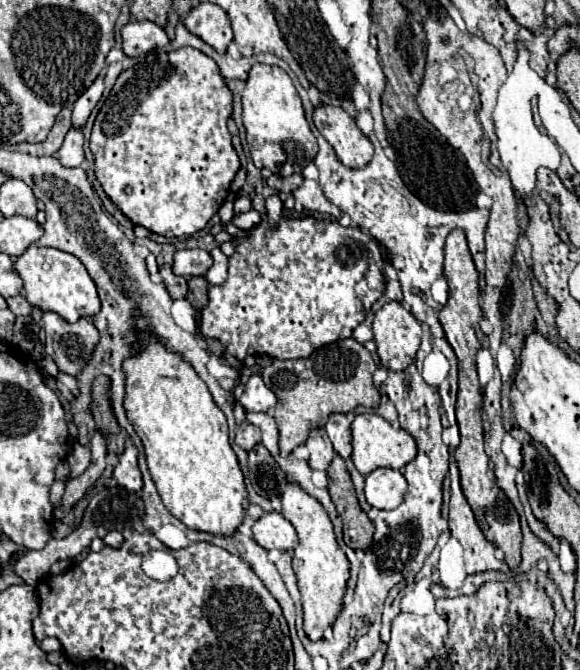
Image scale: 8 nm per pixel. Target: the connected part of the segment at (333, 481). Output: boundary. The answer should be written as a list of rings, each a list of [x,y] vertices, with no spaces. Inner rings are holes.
[[[334,455],[328,467],[328,481],[330,481],[328,491],[330,491],[332,503],[336,505],[336,511],[344,523],[346,545],[350,549],[368,549],[372,543],[374,525],[358,505],[354,485],[350,481],[344,459],[340,455]]]

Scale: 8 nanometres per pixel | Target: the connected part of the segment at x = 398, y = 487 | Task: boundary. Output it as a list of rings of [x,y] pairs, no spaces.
[[[374,469],[366,475],[366,501],[376,509],[394,509],[406,497],[406,479],[396,469]]]

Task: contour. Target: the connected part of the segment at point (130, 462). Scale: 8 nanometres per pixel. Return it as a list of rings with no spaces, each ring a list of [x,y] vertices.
[[[128,441],[124,453],[118,459],[118,465],[114,467],[114,479],[120,487],[126,487],[126,491],[140,491],[142,489],[142,475],[138,469],[138,451]]]

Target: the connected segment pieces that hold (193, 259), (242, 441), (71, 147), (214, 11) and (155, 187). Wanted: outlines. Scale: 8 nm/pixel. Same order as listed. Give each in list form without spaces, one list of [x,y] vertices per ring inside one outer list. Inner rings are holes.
[[[180,249],[174,255],[174,273],[182,277],[204,275],[212,265],[212,257],[204,249]]]
[[[246,425],[246,429],[242,429],[242,431],[236,433],[234,441],[236,441],[238,447],[250,451],[256,443],[260,443],[260,429],[254,427],[254,425]]]
[[[72,127],[64,139],[64,145],[60,147],[58,151],[58,159],[62,165],[66,167],[78,167],[84,163],[84,133],[82,133],[82,127],[76,129]]]
[[[200,3],[182,19],[182,23],[218,53],[226,53],[226,47],[232,41],[232,29],[228,15],[218,5]]]
[[[194,47],[148,53],[134,67],[120,73],[96,117],[90,137],[96,179],[134,225],[142,225],[164,237],[190,237],[204,229],[218,213],[240,169],[240,159],[226,127],[230,117],[232,91],[224,83],[214,59]],[[126,187],[130,187],[132,193],[126,193]]]

